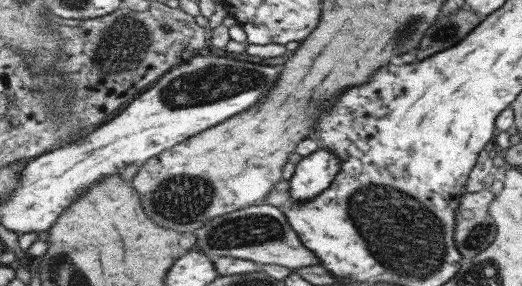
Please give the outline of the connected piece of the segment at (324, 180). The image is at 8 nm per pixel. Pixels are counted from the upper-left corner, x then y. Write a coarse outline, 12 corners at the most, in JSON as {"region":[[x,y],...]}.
{"region":[[327,147],[303,157],[291,201],[305,203],[331,187],[342,167]]}

